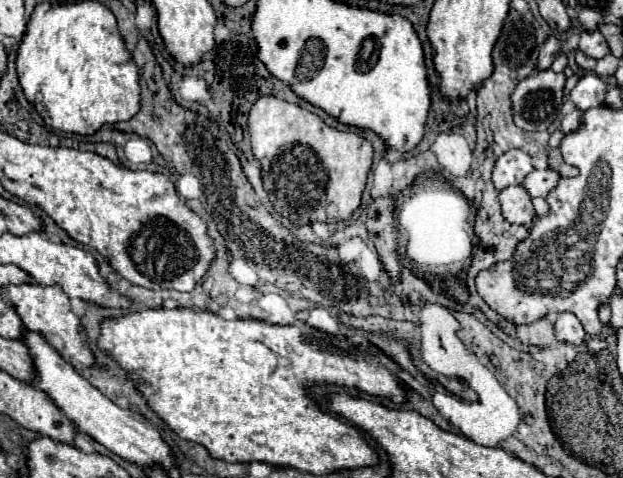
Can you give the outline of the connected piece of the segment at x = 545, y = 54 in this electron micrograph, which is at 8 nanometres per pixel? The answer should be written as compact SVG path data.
M549 36L549 38L547 38L547 42L545 42L545 44L541 46L541 50L539 50L537 70L547 70L559 54L561 54L561 44L559 44L559 38Z

